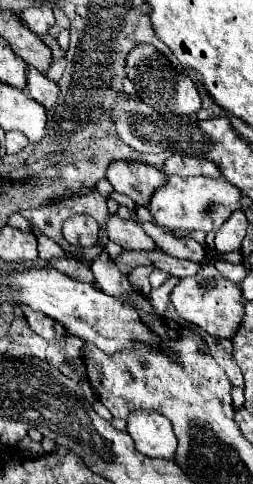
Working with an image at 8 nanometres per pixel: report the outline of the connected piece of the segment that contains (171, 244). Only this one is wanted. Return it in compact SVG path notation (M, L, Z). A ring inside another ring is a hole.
M138 222L142 226L142 230L156 242L156 246L176 258L184 258L184 260L192 260L192 262L200 262L204 260L204 246L198 244L194 238L190 236L174 236L166 230L160 230L160 226L152 224L152 222Z

